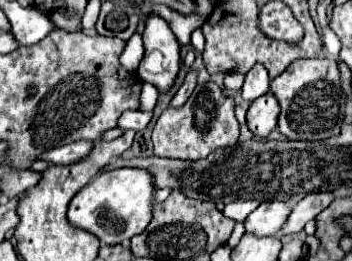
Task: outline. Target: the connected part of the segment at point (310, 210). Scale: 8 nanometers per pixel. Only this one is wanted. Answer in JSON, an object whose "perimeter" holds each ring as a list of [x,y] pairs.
{"perimeter":[[[319,191],[319,193],[311,193],[305,199],[301,199],[295,209],[291,211],[289,219],[285,221],[285,227],[281,227],[281,231],[277,233],[279,237],[283,235],[295,235],[299,231],[303,231],[305,223],[315,219],[325,207],[329,207],[333,201],[333,193],[327,191]]]}

